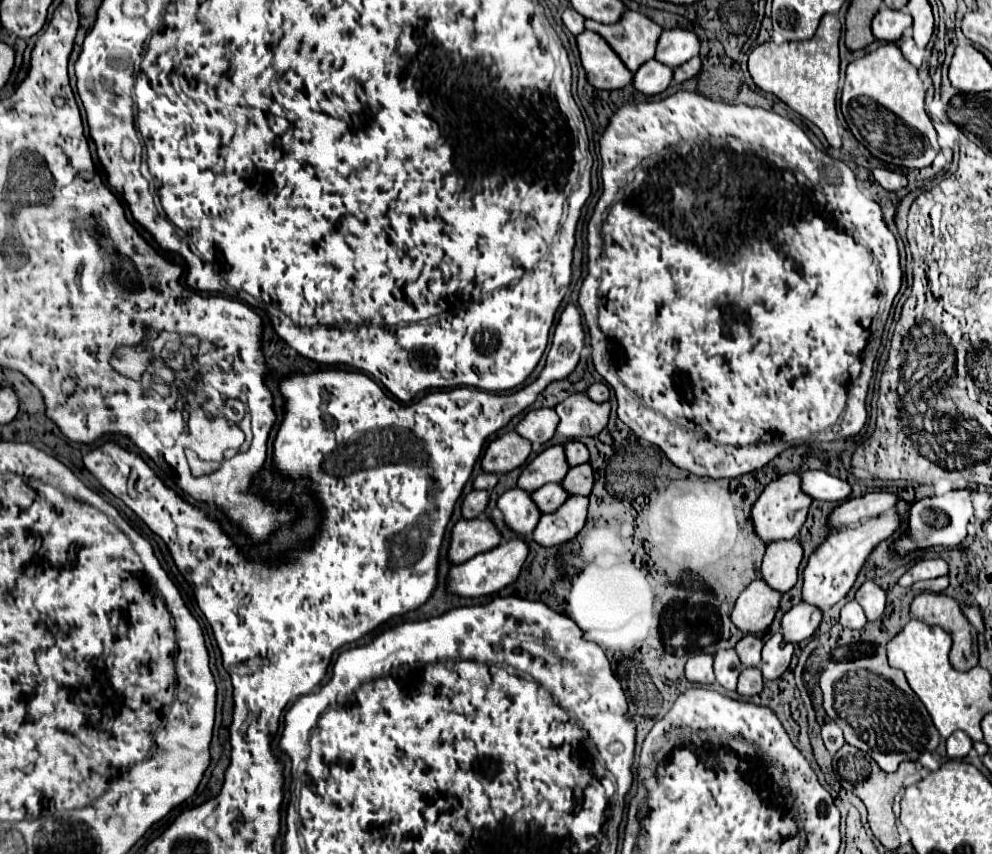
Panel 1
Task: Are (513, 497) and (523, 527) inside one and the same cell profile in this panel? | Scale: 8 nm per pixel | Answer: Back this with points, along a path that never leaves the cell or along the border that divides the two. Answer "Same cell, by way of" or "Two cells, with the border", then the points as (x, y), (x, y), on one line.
Same cell, by way of (510, 513)

